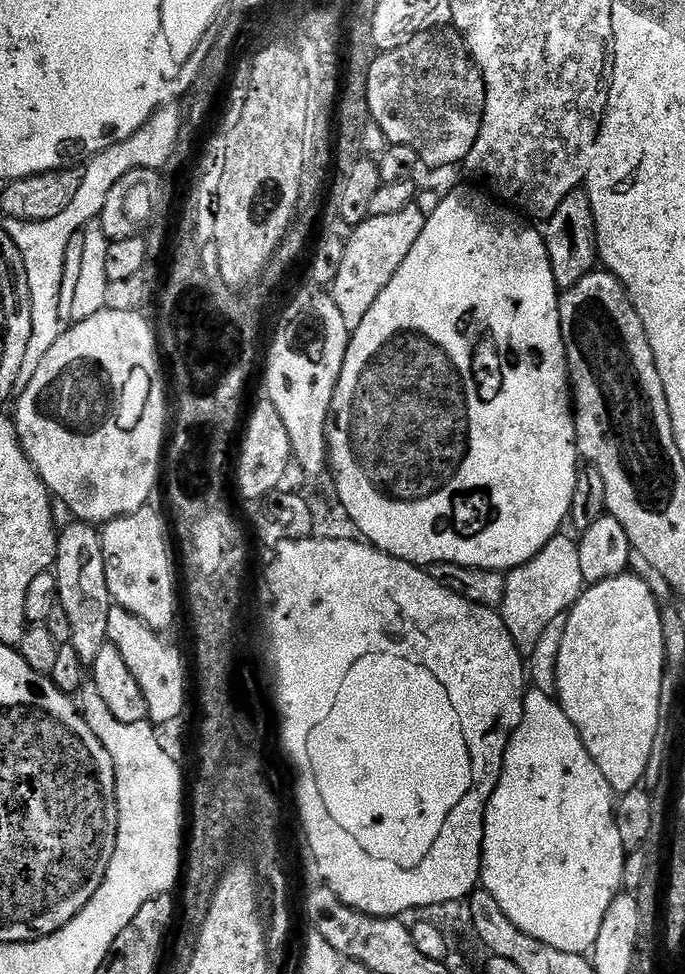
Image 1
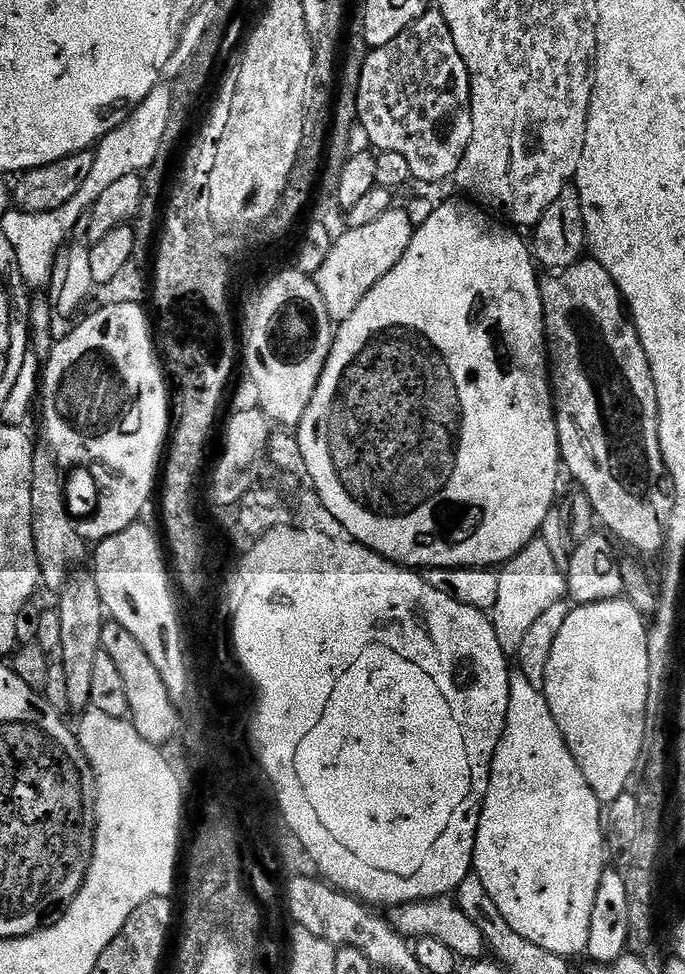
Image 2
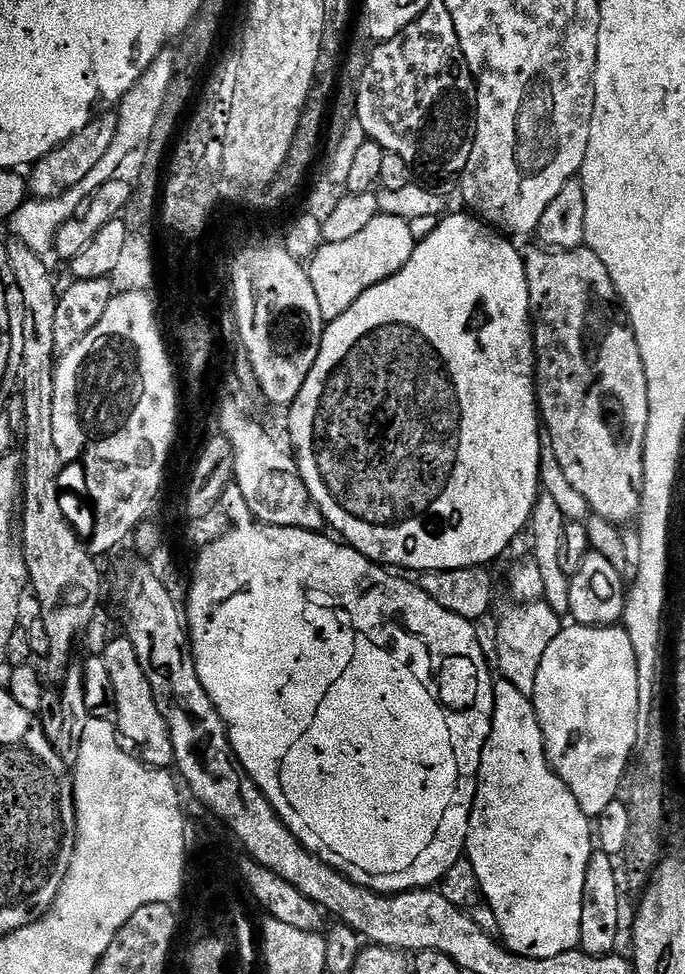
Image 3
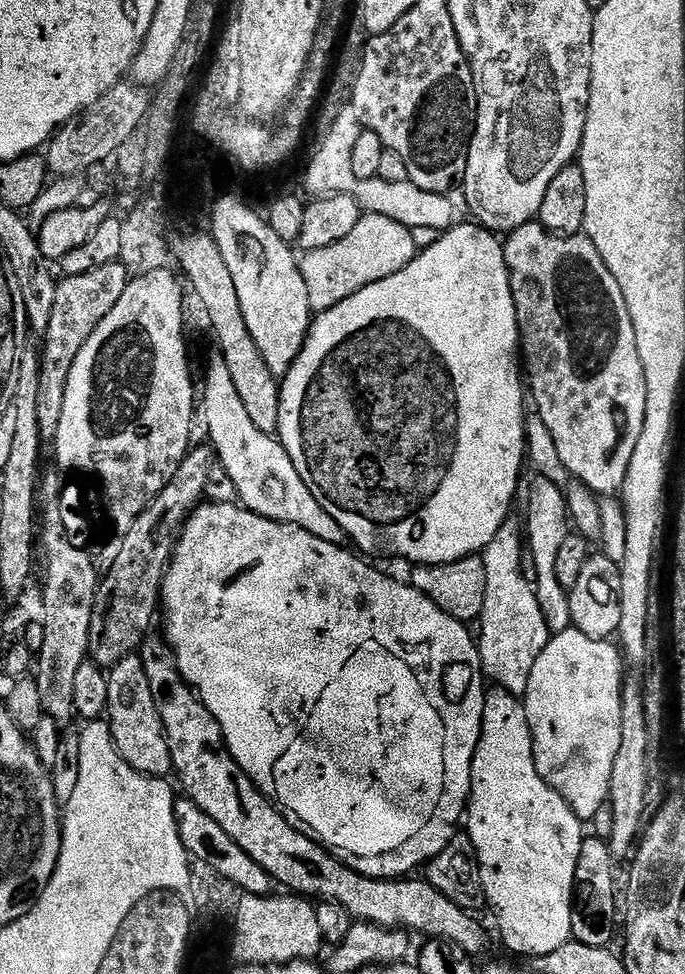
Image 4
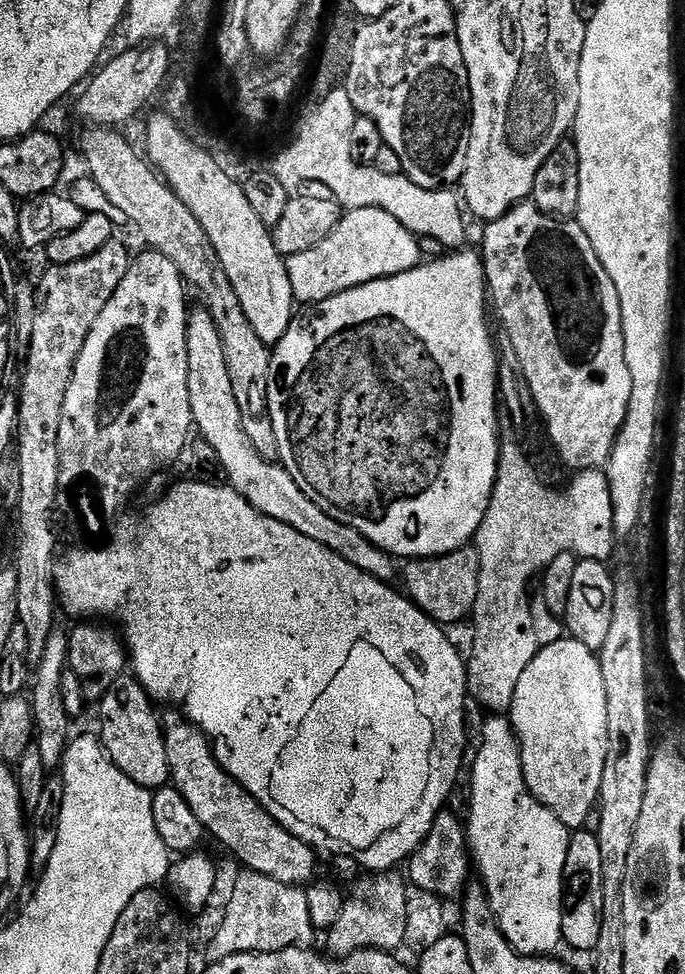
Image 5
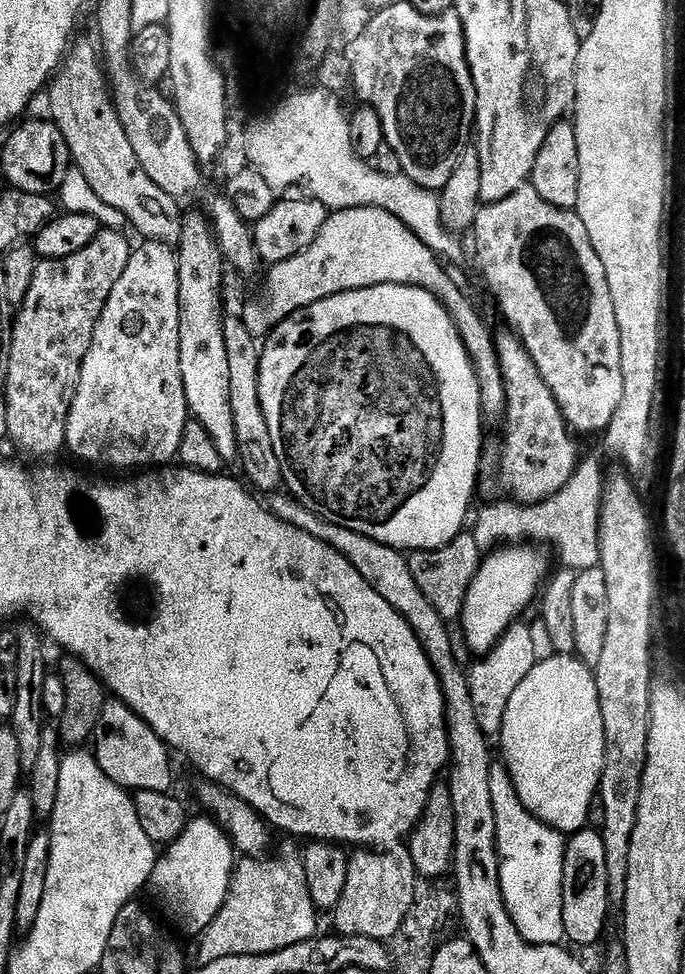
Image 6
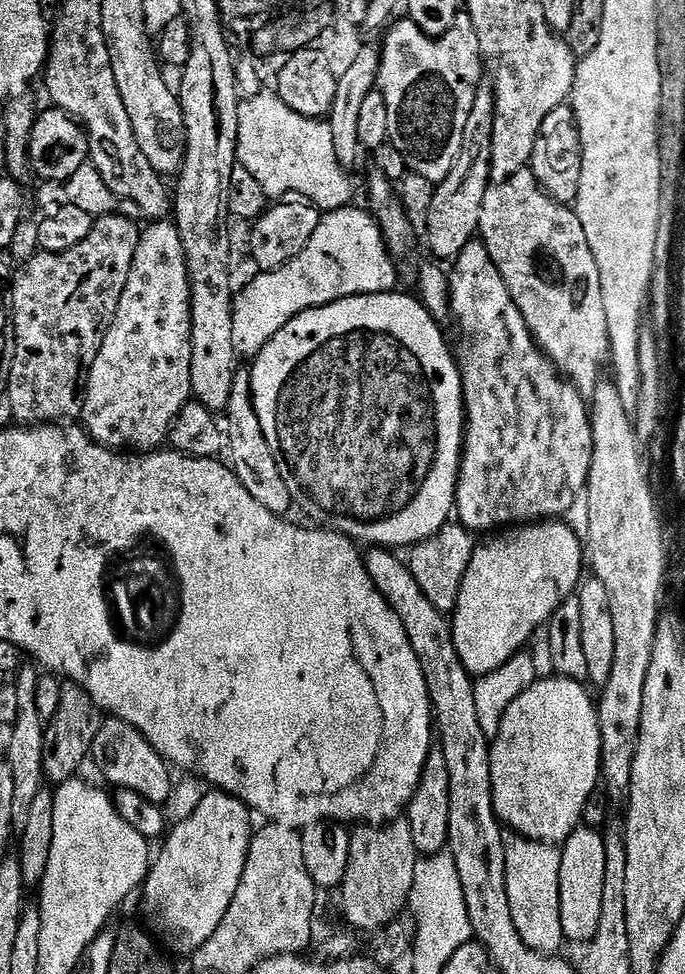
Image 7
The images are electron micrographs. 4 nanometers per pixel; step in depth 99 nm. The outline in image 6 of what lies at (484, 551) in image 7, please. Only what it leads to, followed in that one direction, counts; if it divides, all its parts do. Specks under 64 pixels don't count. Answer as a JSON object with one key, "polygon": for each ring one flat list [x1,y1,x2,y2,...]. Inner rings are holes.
{"polygon":[[517,542,511,546,501,546,489,551,480,561,478,574,474,574,474,582,470,582,470,590,466,594,464,612,459,623,464,624,464,640,472,652,487,654,494,645,508,632,513,624,521,619,520,616,528,607,533,607,534,601,541,595,542,589,550,575,548,560,542,556,537,547,526,542]]}

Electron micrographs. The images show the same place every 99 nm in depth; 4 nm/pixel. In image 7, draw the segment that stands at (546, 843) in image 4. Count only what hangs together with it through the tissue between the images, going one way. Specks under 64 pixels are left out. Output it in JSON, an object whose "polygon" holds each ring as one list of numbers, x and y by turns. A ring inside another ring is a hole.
{"polygon":[[509,835,505,843,505,888,512,925,530,950,559,953,566,941,560,913,560,848]]}

